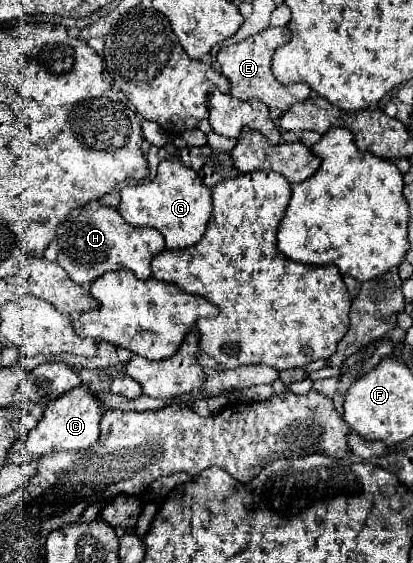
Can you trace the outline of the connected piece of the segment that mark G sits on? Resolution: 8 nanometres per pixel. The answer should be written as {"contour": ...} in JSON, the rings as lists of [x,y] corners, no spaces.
{"contour":[[[164,160],[158,166],[158,176],[150,182],[138,184],[138,186],[126,186],[120,190],[122,202],[118,206],[118,212],[122,218],[136,228],[150,226],[158,230],[168,250],[180,250],[196,244],[204,232],[206,224],[210,220],[210,190],[202,184],[200,176],[192,172],[192,168],[180,164],[178,160]]]}

